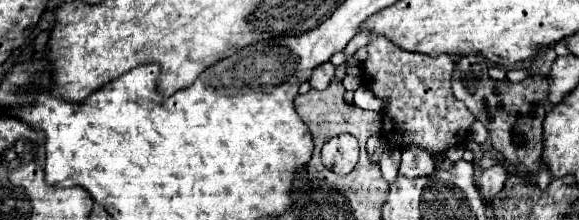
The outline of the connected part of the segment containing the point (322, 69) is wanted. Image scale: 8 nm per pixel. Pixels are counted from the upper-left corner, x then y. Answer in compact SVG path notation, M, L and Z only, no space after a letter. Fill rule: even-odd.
M325 62L323 66L319 64L319 66L313 70L309 84L311 84L313 88L317 88L317 90L323 90L323 88L327 88L327 86L329 86L329 82L331 82L333 74L335 74L335 66L333 66L331 62Z

